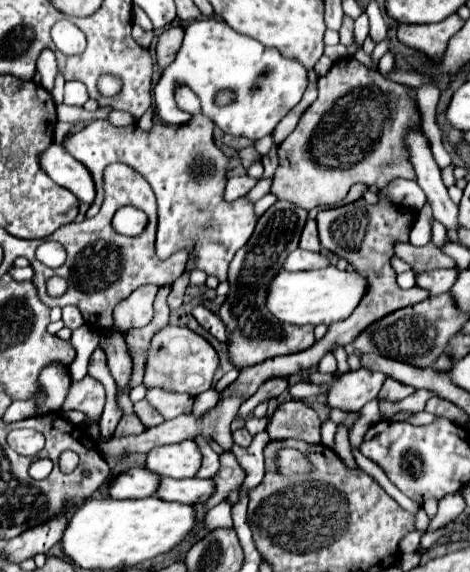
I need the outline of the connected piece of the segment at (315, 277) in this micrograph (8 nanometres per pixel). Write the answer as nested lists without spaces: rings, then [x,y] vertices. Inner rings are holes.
[[[329,265],[319,271],[279,271],[267,291],[267,307],[273,317],[291,323],[291,325],[331,325],[335,321],[347,319],[361,297],[367,291],[367,279],[357,275],[353,269],[339,271],[337,267]]]

